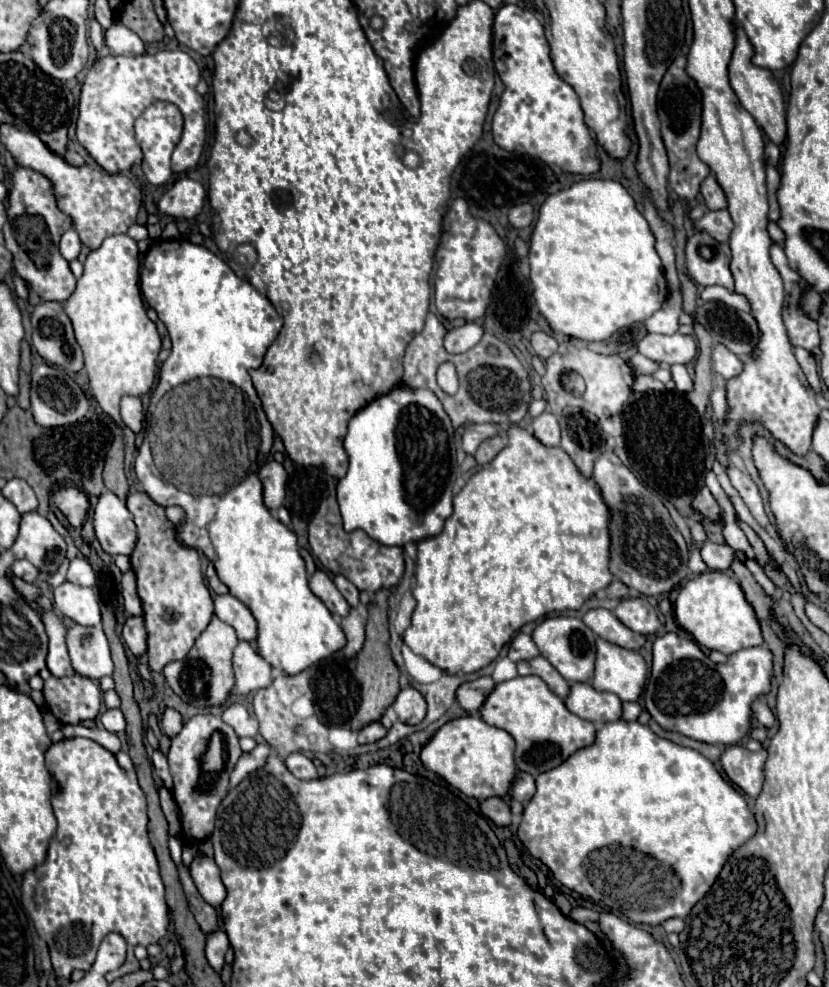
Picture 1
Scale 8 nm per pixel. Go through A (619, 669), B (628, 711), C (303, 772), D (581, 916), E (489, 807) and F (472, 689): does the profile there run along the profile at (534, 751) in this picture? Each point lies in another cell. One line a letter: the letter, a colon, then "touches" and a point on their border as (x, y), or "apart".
A: apart
B: apart
C: apart
D: apart
E: apart
F: touches (485, 699)

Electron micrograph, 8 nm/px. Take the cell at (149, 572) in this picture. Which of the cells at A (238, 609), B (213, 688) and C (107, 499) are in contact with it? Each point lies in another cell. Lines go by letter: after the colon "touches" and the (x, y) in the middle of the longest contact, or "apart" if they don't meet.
A: touches (213, 606)
B: touches (192, 647)
C: touches (135, 527)

